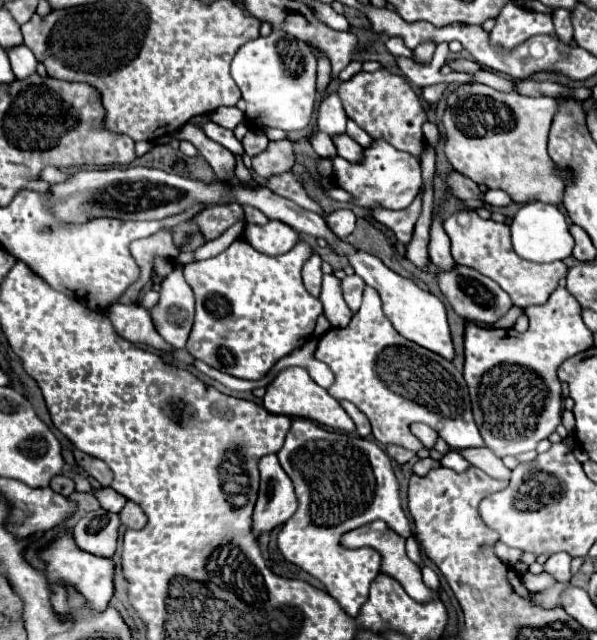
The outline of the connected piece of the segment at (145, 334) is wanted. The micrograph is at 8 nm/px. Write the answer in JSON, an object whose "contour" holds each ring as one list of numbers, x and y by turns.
{"contour":[[139,303,135,305,111,305,111,309,105,311,107,317,111,319,115,331,131,341,131,343,145,343,153,349,159,349,159,351,175,351,173,345,167,345,159,333,155,331,153,323,151,323,151,317,149,317,149,311,145,311]]}

